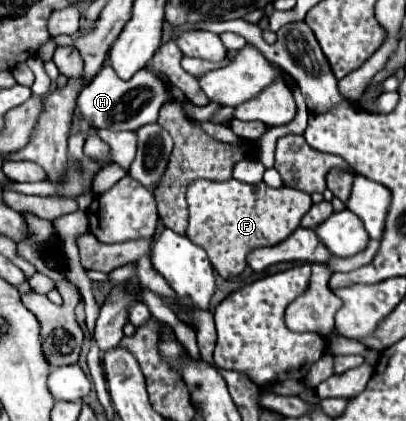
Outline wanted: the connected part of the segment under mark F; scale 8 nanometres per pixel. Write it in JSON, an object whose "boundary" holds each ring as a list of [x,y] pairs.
{"boundary":[[[237,179],[223,183],[195,181],[187,189],[189,227],[187,237],[205,249],[211,265],[223,279],[237,277],[247,267],[247,255],[259,247],[271,247],[285,241],[311,209],[311,197],[293,187],[273,189],[263,181],[247,185]]]}

